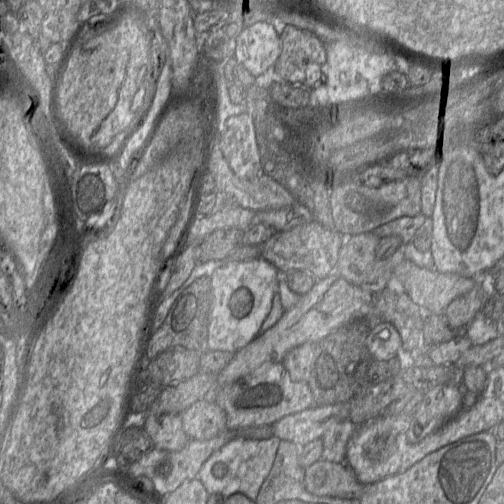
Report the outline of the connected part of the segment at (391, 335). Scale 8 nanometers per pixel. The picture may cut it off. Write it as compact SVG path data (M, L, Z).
M385 321L375 322L367 345L376 360L388 360L404 352L399 332L391 323Z

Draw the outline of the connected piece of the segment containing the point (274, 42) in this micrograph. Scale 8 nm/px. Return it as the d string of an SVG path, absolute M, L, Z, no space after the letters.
M257 22L237 36L235 59L254 77L273 68L281 53L281 38L273 24Z

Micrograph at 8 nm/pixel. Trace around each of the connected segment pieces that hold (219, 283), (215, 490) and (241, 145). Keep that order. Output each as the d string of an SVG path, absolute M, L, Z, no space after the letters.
M262 257L229 261L211 275L212 303L209 310L208 349L236 352L261 334L273 298L279 293L282 273Z
M275 435L268 439L235 438L204 463L197 478L209 494L232 496L242 493L255 501L270 475L280 444L281 439Z
M248 113L230 117L219 140L225 159L240 179L264 174L254 121Z

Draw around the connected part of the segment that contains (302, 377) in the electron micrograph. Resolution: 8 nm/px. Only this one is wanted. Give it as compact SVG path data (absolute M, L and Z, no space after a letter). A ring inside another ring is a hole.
M305 342L291 349L283 363L293 380L308 382L319 354L319 342Z

